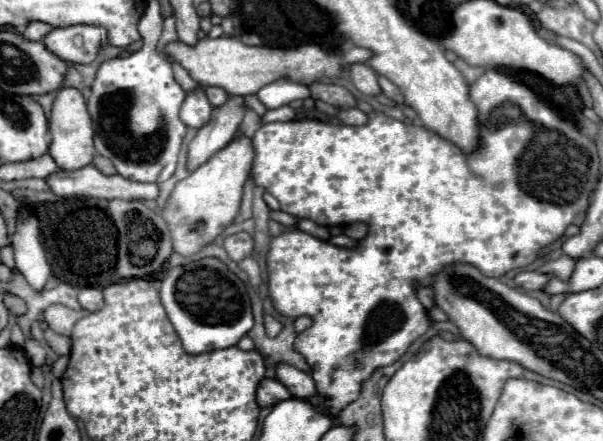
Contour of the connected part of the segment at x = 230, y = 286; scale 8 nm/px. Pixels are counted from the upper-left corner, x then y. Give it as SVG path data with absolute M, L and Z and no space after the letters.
M201 258L187 266L171 268L163 278L161 302L189 354L235 346L253 328L245 284L219 258Z

